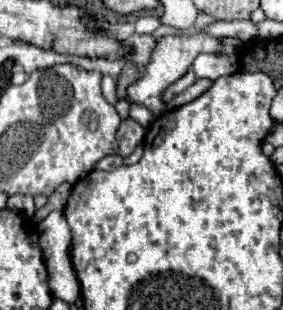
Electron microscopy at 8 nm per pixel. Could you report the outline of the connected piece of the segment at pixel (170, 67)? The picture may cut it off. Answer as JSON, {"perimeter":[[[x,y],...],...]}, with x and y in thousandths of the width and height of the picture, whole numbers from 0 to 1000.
{"perimeter":[[[686,106],[686,113],[580,113],[551,132],[544,158],[537,158],[537,184],[530,203],[509,216],[509,242],[473,261],[452,281],[452,326],[459,332],[488,332],[509,339],[516,352],[530,352],[544,371],[580,365],[587,358],[587,332],[572,326],[580,294],[629,261],[678,210],[678,197],[693,190],[693,177],[707,171],[792,171],[806,184],[834,184],[834,126],[792,126],[792,139],[777,139],[777,126],[756,126],[728,106]]]}

